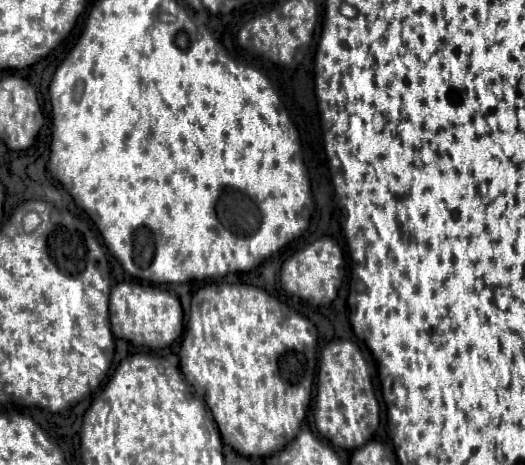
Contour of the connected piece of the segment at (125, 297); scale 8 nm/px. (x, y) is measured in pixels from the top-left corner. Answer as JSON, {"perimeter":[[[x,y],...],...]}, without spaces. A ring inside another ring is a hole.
{"perimeter":[[[136,280],[119,282],[111,288],[109,301],[112,334],[116,338],[128,340],[134,346],[146,346],[152,350],[168,348],[174,340],[180,338],[184,330],[180,300],[158,286]]]}

